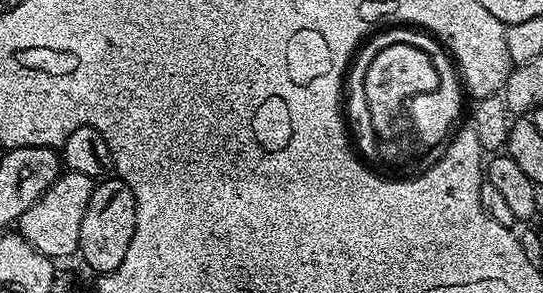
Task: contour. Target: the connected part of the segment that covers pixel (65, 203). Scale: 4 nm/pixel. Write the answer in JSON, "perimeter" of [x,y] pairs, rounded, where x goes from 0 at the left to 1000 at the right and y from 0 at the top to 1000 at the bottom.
{"perimeter":[[[123,584],[112,587],[109,611],[74,669],[70,693],[63,693],[63,706],[55,706],[55,720],[48,720],[37,737],[33,758],[37,805],[87,877],[98,884],[138,881],[151,802],[151,734],[158,734],[158,693],[166,693],[171,642],[171,608]]]}

